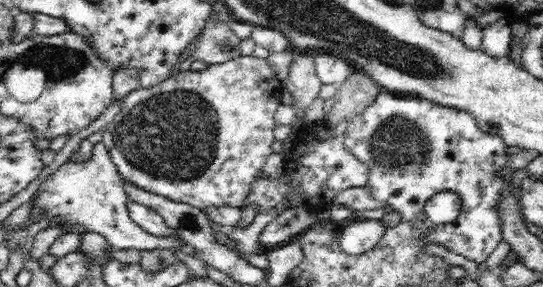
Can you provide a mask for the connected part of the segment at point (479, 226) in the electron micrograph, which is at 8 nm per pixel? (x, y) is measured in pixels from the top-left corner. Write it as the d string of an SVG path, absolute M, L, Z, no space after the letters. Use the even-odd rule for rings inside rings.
M384 90L370 107L353 118L346 130L346 137L346 147L350 147L363 162L370 164L371 176L368 185L372 187L372 193L384 202L384 205L391 206L391 210L400 212L402 218L416 221L420 227L427 227L430 219L425 218L426 214L423 212L428 200L434 194L444 191L458 194L461 198L460 214L452 222L439 225L438 230L430 232L432 241L438 241L438 244L478 264L484 262L502 242L503 234L497 217L496 199L500 189L504 184L510 183L510 179L498 176L497 172L506 164L509 156L506 156L502 141L497 136L482 134L465 112L442 107L427 99L404 98Z

